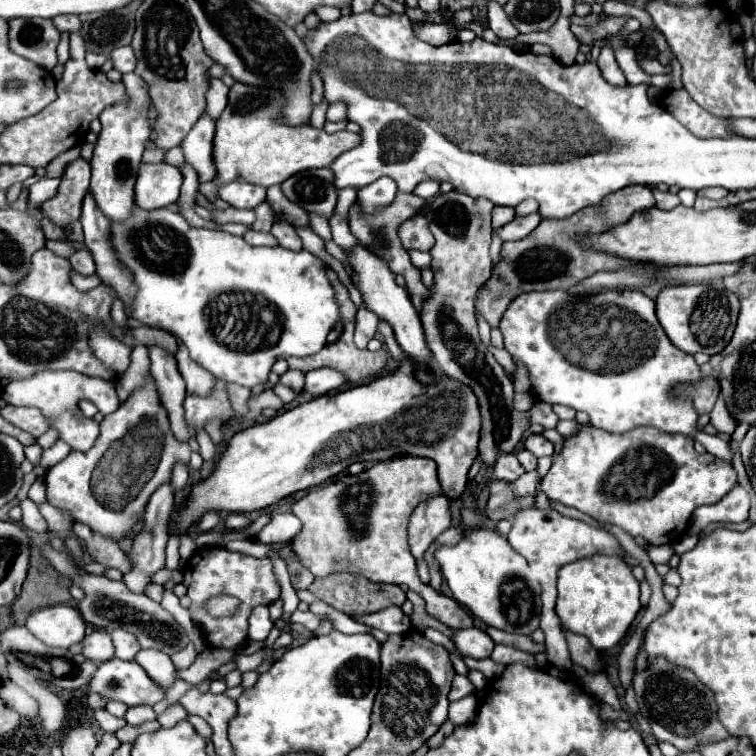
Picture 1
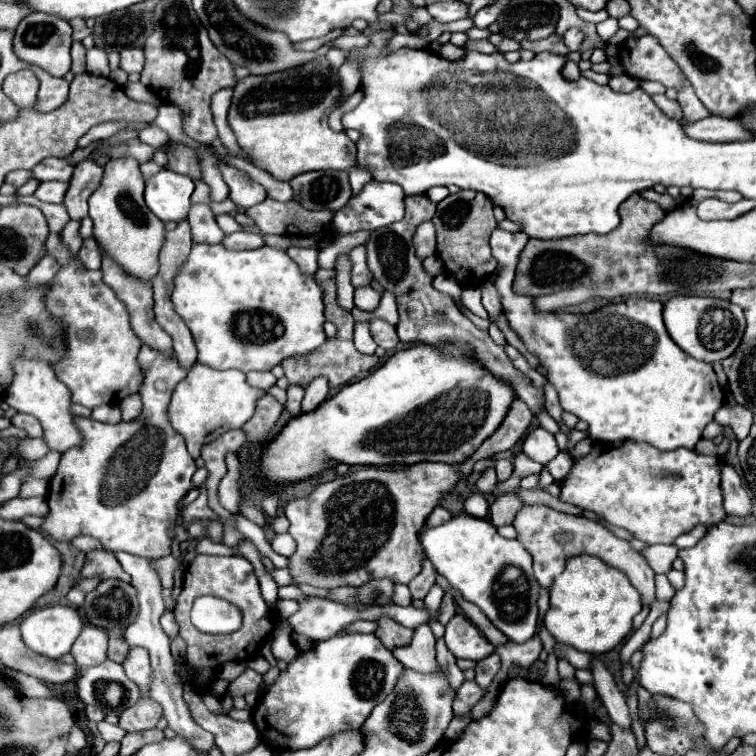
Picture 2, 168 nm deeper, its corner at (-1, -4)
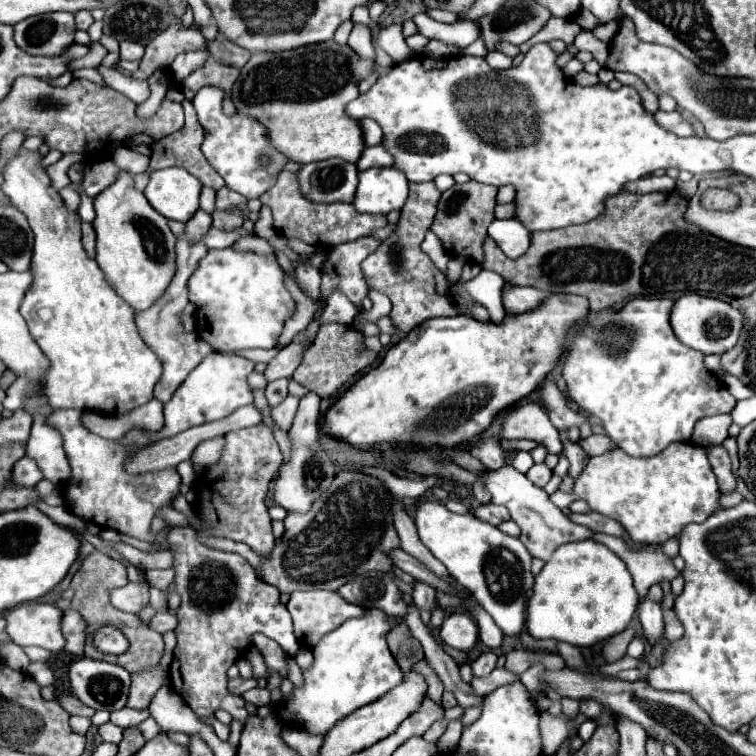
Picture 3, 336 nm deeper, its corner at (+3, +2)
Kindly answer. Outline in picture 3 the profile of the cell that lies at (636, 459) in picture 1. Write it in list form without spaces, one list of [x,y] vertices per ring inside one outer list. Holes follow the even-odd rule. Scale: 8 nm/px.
[[[672,443],[654,457],[630,457],[622,449],[590,457],[586,469],[574,483],[570,493],[556,491],[550,501],[564,509],[572,501],[584,499],[592,511],[618,521],[634,541],[662,545],[676,537],[684,525],[702,523],[718,505],[720,489],[716,475],[708,463],[706,449],[690,443]]]

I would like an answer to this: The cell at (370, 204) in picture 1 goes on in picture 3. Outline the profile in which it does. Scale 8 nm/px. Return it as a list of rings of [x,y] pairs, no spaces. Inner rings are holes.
[[[370,167],[360,171],[354,207],[362,213],[384,213],[402,209],[408,197],[408,179],[396,167]]]

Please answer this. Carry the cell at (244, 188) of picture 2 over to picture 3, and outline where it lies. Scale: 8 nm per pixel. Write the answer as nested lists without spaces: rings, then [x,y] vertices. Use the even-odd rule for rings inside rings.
[[[210,85],[210,87],[200,89],[196,93],[196,97],[192,99],[200,125],[206,131],[206,137],[202,143],[202,153],[208,159],[208,163],[222,175],[228,189],[232,189],[248,199],[256,199],[276,183],[276,177],[284,169],[288,159],[272,145],[268,129],[260,121],[256,121],[254,117],[250,117],[246,113],[226,115],[222,111],[224,97],[226,97],[224,89]],[[260,155],[268,155],[272,159],[272,163],[268,167],[260,167],[260,163],[258,163]]]

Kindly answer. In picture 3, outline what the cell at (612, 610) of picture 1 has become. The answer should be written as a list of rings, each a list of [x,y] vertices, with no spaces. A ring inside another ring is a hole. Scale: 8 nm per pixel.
[[[584,539],[560,545],[534,577],[532,597],[526,605],[526,629],[536,639],[556,639],[576,647],[592,647],[624,631],[636,605],[638,595],[626,563],[602,543]]]

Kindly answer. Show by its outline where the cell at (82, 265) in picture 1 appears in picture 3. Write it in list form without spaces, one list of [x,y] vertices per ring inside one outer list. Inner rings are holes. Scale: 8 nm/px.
[[[82,223],[82,243],[88,257],[96,257],[96,233],[92,223]]]

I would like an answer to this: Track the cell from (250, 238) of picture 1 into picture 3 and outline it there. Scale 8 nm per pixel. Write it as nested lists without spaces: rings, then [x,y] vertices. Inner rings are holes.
[[[210,227],[208,233],[204,235],[204,245],[208,249],[224,249],[230,247],[232,243],[236,243],[242,235],[248,235],[244,229],[236,229],[236,231],[220,231]]]

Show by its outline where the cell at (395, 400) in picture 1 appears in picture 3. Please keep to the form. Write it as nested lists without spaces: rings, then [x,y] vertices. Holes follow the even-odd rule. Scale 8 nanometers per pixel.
[[[556,293],[528,313],[506,315],[502,323],[482,323],[468,315],[428,319],[412,329],[398,345],[390,347],[376,369],[340,395],[336,405],[326,413],[324,431],[356,447],[372,447],[376,443],[456,447],[488,429],[502,409],[518,403],[540,387],[562,357],[568,331],[584,321],[588,313],[590,303],[586,297]]]

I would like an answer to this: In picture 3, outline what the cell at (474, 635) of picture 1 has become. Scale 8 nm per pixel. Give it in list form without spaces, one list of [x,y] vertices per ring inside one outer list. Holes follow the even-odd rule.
[[[456,611],[444,619],[440,639],[458,651],[470,651],[478,639],[478,625],[468,613]]]

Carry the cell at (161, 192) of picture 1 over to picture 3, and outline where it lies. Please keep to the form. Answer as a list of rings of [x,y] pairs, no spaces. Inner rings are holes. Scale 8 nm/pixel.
[[[168,167],[150,173],[150,183],[144,191],[150,205],[174,221],[188,221],[200,209],[202,183],[186,169]]]

